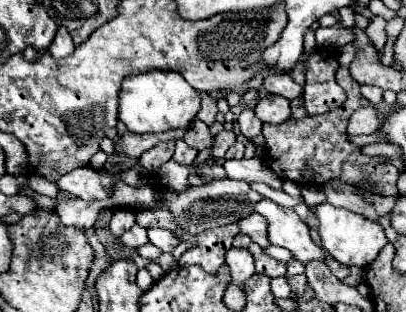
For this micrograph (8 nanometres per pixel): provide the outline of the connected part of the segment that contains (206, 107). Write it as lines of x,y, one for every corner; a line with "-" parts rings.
201,93
201,95
203,95
203,101
201,101
201,109
199,109
199,113
197,113
197,119
211,127
211,125
215,123
217,105
215,105
215,99
213,99
209,93

